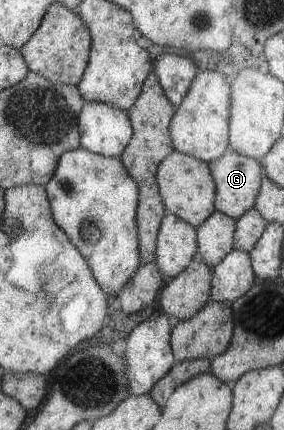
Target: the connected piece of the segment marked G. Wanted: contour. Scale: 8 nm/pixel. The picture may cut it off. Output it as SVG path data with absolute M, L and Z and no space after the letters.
M232 150L224 151L217 159L207 162L215 182L213 205L216 211L236 220L255 205L255 198L263 176L260 176L258 160L245 157Z

